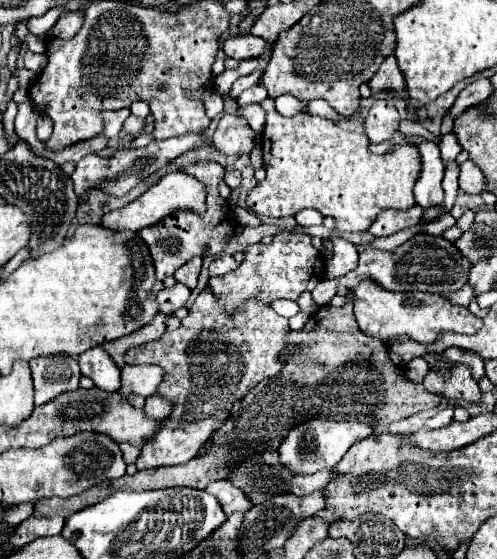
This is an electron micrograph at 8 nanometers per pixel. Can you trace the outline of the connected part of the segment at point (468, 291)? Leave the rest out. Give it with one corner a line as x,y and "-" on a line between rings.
465,284
465,288
461,292
455,292
455,294
443,294
445,298
449,298
453,304
461,304
461,306
469,306
469,302
473,300
473,288
469,284

